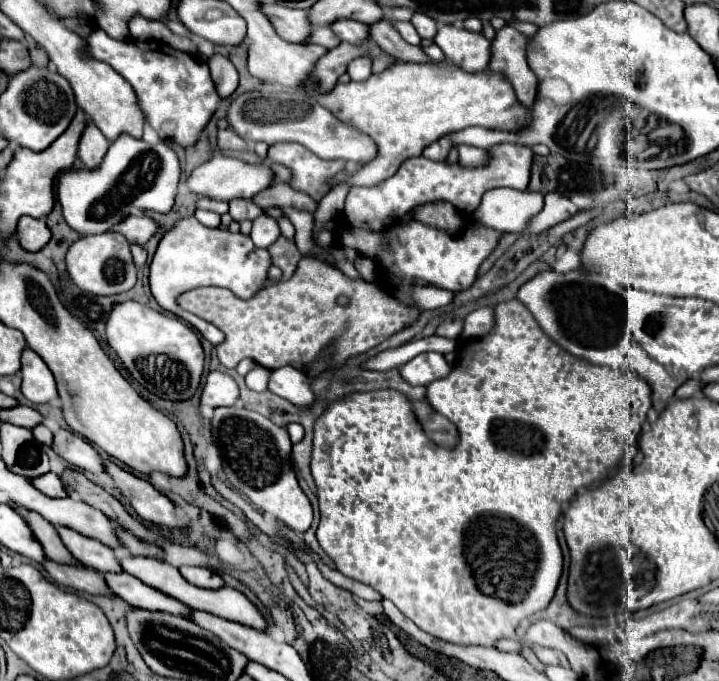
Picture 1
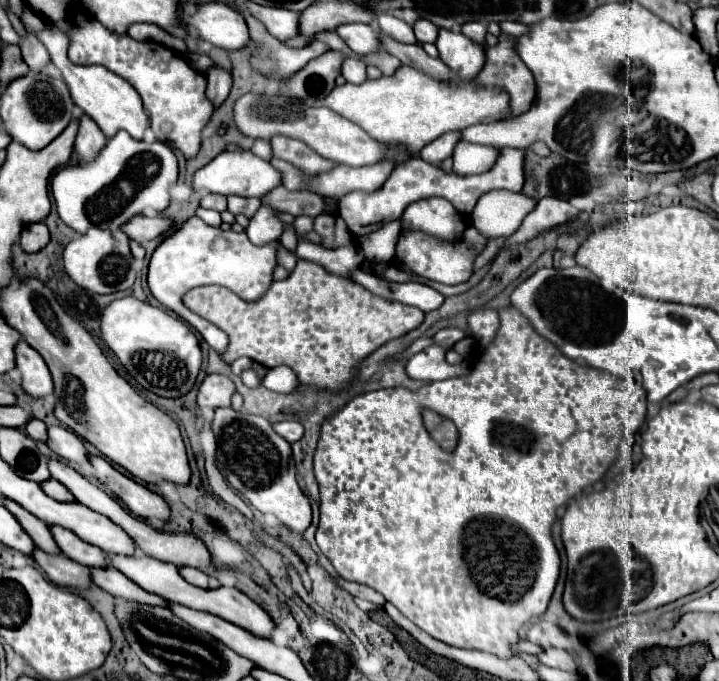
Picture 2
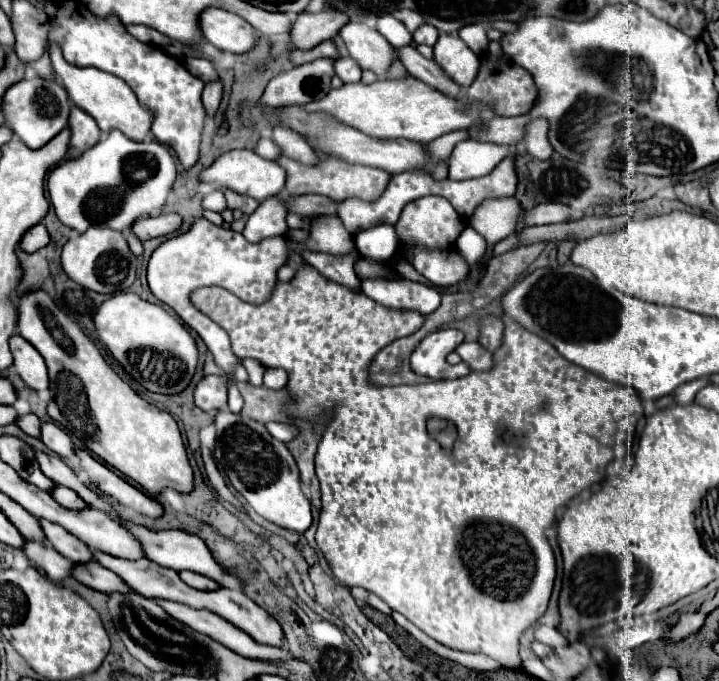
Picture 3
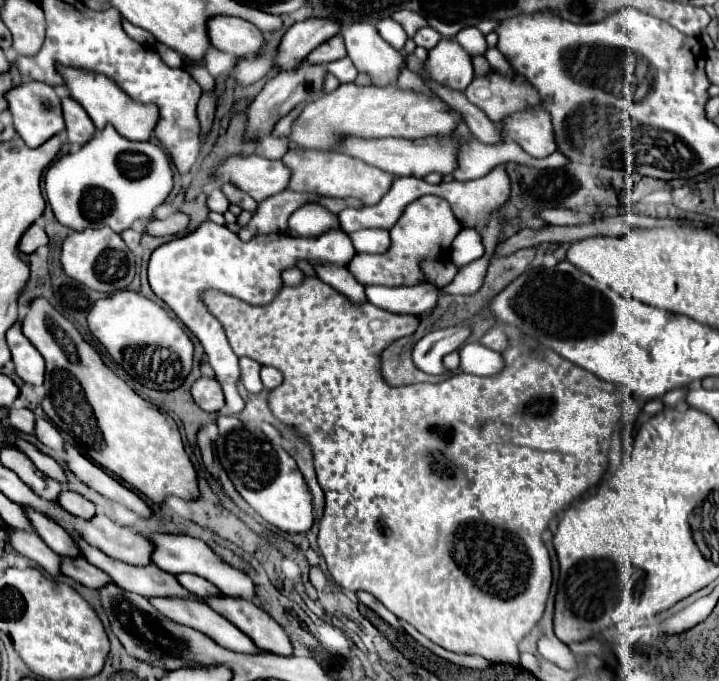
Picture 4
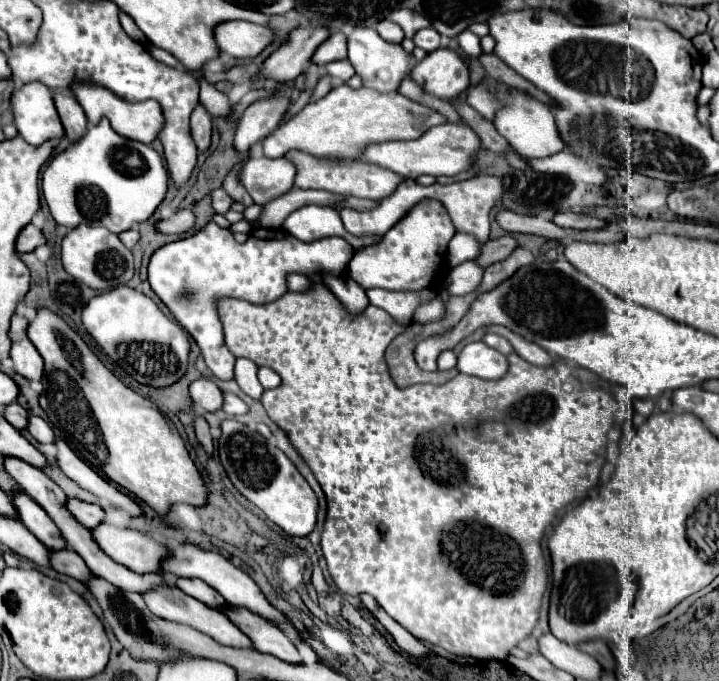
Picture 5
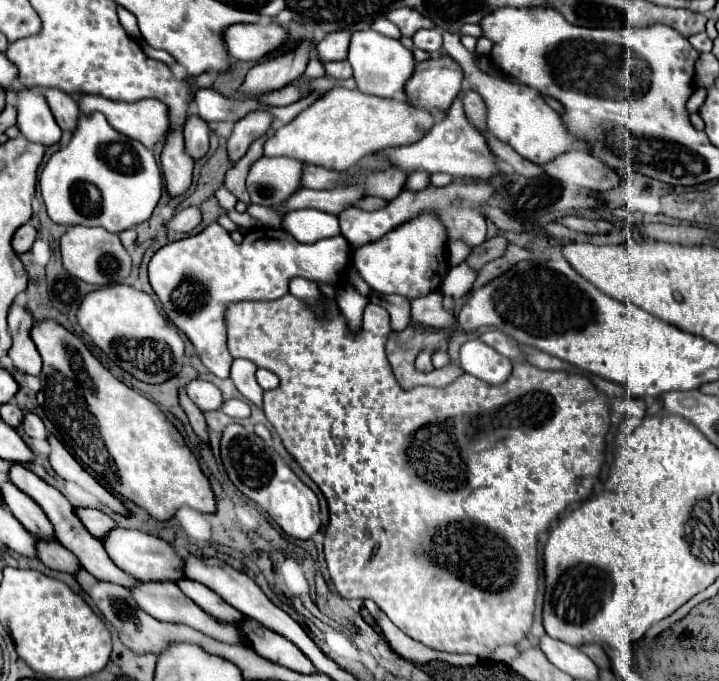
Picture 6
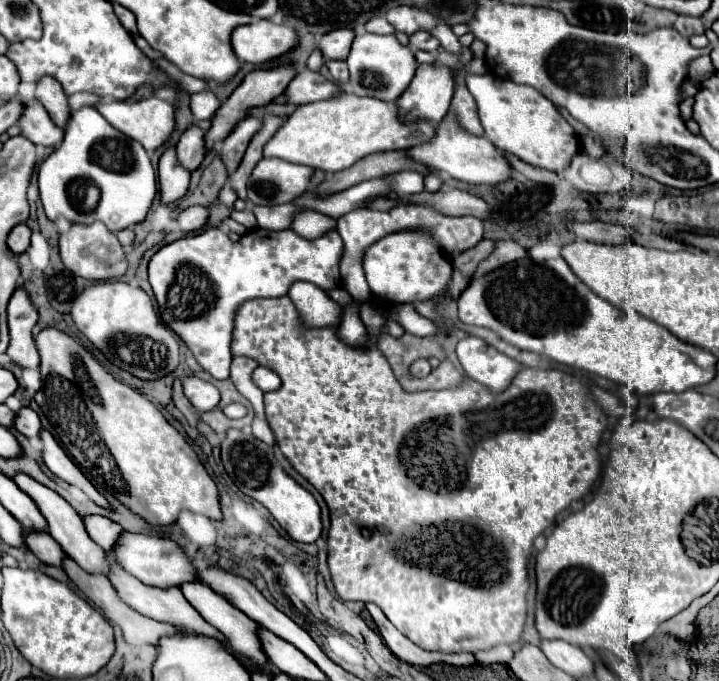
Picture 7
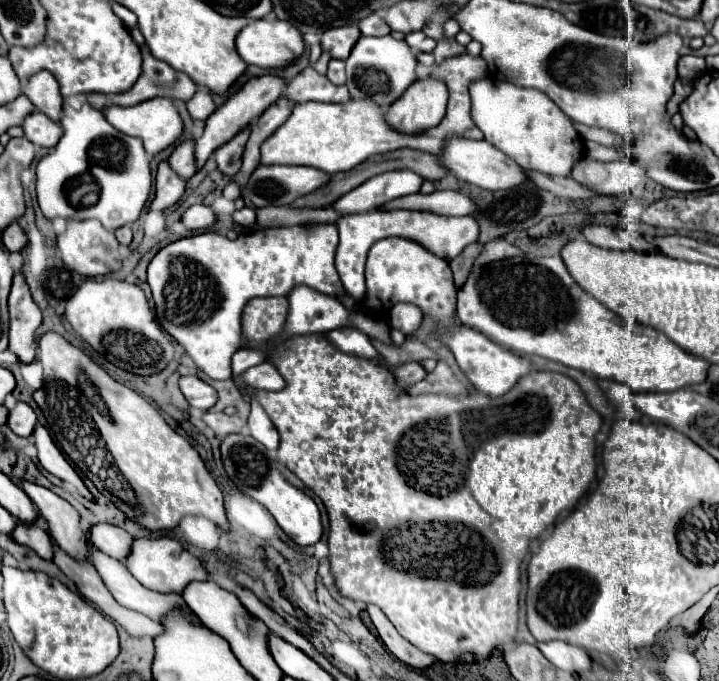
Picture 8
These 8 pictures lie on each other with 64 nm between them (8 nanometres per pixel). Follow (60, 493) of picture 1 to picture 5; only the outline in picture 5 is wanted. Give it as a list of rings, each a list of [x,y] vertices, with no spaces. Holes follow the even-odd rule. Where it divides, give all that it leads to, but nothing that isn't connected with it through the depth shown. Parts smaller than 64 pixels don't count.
[[[68,498],[66,508],[86,528],[94,528],[94,526],[98,526],[104,520],[104,510],[100,506],[90,504],[90,502],[82,502],[78,498]]]

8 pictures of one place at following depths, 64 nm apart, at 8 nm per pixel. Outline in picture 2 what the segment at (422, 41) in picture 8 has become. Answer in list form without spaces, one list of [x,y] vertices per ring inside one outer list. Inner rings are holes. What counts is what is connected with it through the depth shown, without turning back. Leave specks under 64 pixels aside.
[[[418,18],[414,22],[414,34],[418,38],[420,44],[426,44],[426,42],[434,42],[436,40],[436,34],[438,34],[438,28],[434,24],[430,24],[428,20],[424,18]]]

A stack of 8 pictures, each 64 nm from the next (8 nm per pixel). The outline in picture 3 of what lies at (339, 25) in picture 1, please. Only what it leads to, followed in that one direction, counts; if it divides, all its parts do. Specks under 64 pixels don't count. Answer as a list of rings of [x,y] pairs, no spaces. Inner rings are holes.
[[[350,22],[342,26],[338,34],[346,42],[350,56],[360,64],[362,70],[372,70],[378,74],[378,78],[386,78],[386,70],[396,54],[378,30],[370,28],[364,22]]]

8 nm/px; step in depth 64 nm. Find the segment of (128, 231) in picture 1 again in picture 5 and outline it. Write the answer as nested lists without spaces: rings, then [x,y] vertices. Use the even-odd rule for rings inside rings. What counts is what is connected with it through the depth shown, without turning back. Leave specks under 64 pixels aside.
[[[178,210],[172,218],[156,222],[154,228],[162,234],[182,234],[182,232],[188,232],[192,228],[192,224],[194,224],[192,210]]]

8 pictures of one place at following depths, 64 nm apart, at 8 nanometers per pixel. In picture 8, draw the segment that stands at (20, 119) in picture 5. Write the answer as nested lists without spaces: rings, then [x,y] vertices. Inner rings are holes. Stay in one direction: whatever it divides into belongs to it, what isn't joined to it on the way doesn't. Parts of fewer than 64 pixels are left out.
[[[32,112],[30,116],[26,116],[22,128],[24,128],[24,136],[36,146],[54,148],[62,138],[62,126],[52,122],[42,112]]]

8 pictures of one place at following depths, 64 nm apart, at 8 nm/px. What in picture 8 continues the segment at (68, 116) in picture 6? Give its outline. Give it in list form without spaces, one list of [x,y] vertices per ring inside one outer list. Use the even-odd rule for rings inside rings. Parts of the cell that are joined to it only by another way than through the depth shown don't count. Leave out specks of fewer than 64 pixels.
[[[42,70],[42,72],[34,74],[28,80],[26,96],[38,108],[38,112],[46,114],[54,122],[60,122],[60,114],[62,114],[62,94],[60,94],[60,86],[58,86],[56,78],[50,72]]]

